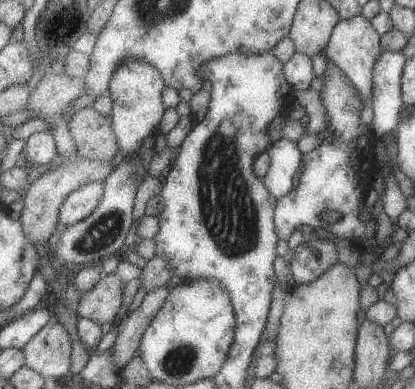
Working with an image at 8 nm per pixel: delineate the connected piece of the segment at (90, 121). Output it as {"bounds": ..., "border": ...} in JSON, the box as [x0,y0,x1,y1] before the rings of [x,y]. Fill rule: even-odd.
{"bounds":[71,106,121,161],"border":[[[94,106],[75,112],[71,129],[81,155],[88,160],[113,161],[121,151],[114,116],[103,115]]]}

